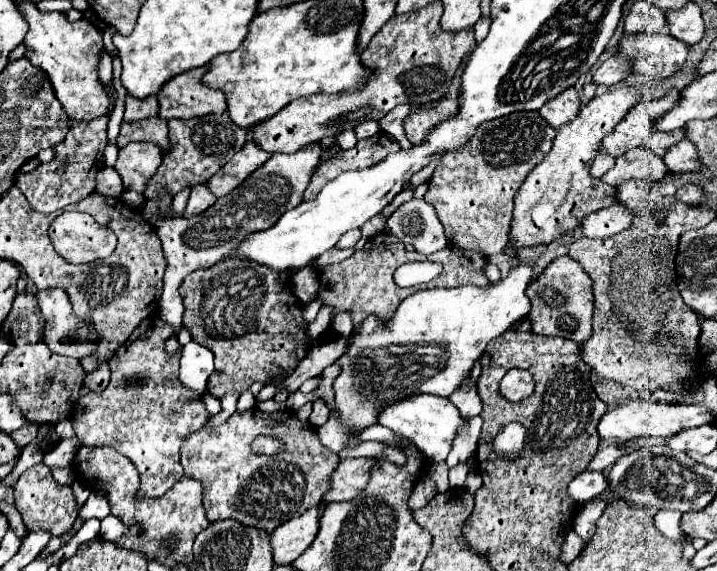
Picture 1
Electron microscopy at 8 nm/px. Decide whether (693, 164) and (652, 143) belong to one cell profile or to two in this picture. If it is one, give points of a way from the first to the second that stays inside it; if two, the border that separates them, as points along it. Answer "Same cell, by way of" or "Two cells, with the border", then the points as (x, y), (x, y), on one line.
Two cells, with the border (662, 157), (664, 156), (664, 153), (667, 152), (667, 150), (673, 144), (676, 144), (676, 141), (685, 138)

